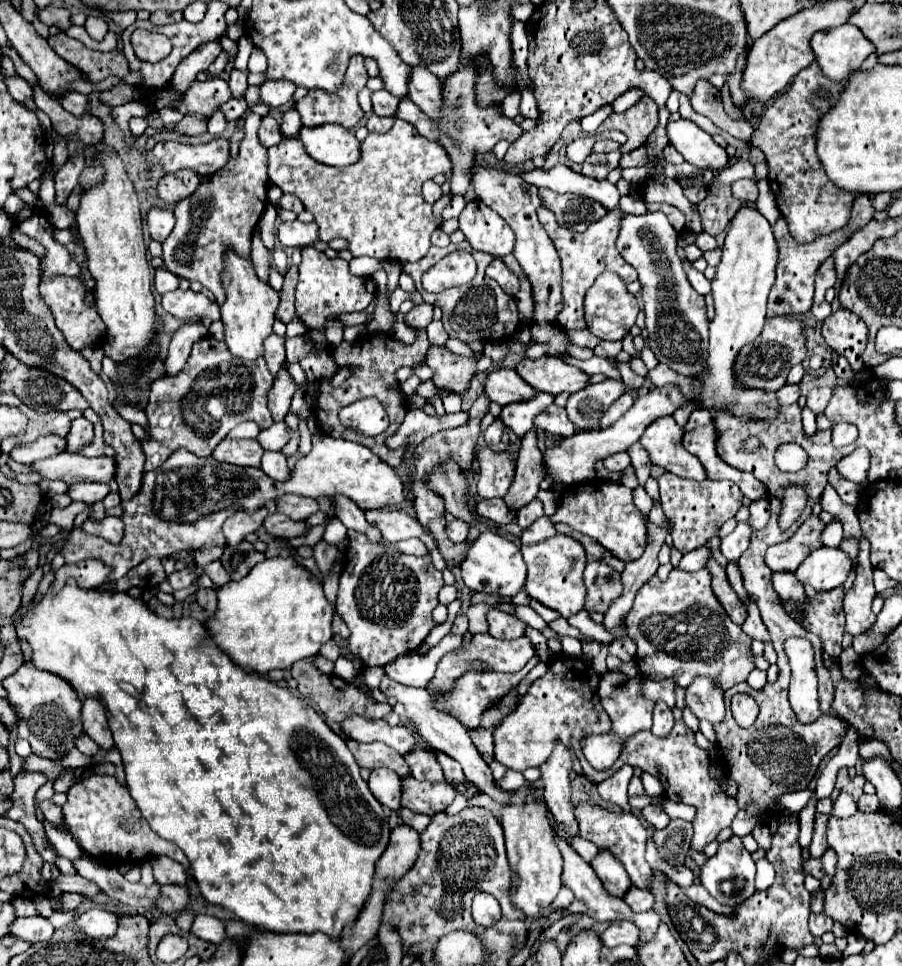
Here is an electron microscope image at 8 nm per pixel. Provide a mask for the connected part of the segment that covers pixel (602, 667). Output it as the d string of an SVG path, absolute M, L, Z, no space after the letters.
M604 643L602 649L600 649L600 653L592 659L592 667L594 667L596 673L600 673L600 675L608 671L608 667L606 667L606 657L608 657L608 645Z

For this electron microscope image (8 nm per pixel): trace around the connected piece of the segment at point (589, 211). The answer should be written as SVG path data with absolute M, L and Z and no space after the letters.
M540 189L542 205L554 211L560 227L570 231L586 231L590 223L602 219L608 211L594 199L584 199L580 195L560 195L548 189Z

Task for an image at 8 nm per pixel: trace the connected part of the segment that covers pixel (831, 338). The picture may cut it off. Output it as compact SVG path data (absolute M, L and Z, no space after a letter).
M840 307L836 313L824 319L822 337L834 351L850 361L854 373L862 369L862 351L866 347L868 329L858 315L854 315L850 309Z

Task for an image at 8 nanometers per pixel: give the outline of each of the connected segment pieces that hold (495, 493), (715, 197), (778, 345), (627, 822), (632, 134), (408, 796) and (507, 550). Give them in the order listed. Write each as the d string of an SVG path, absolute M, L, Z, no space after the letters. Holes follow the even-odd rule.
M489 447L478 449L480 477L478 477L478 495L484 499L504 497L514 479L512 453L492 453ZM504 455L504 459L500 459Z
M714 185L712 189L708 189L706 199L698 203L706 233L710 235L722 233L742 207L754 207L754 205L748 201L734 199L730 185Z
M772 317L766 319L764 331L758 335L754 343L748 343L742 347L734 371L738 377L738 383L744 383L746 387L756 387L764 391L778 391L784 387L788 371L802 363L806 359L806 333L804 333L804 321L798 317Z
M580 803L578 807L574 807L576 811L576 819L580 825L580 837L592 841L596 847L600 849L610 849L626 867L632 883L636 887L644 887L648 889L650 885L650 865L644 859L644 849L646 849L646 829L644 825L632 815L632 813L608 813L600 807L588 805L588 803Z
M644 97L642 103L636 103L630 111L626 111L618 117L622 117L622 119L614 119L616 125L620 125L618 129L628 133L628 137L634 141L628 141L628 149L616 151L616 167L624 153L634 151L636 147L644 145L648 135L658 127L658 107L656 107L656 103L652 103L650 97Z
M412 777L404 779L404 793L402 793L402 807L406 805L414 813L424 815L436 815L444 811L456 797L452 787L448 787L446 781L442 783L428 783L428 781L416 781Z
M486 531L474 543L470 543L468 559L464 559L464 563L460 565L460 571L466 587L474 593L484 591L492 595L514 597L518 591L524 589L524 583L526 583L526 563L522 559L520 547L494 531Z

